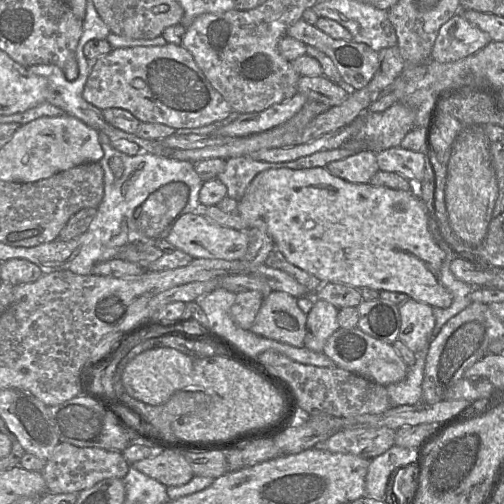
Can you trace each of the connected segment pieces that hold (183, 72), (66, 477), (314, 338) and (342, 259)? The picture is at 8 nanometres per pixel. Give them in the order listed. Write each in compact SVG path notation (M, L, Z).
M183 46L113 48L92 62L83 98L100 110L122 108L141 122L160 123L172 128L197 128L221 121L233 111L211 85L192 54Z
M59 442L42 470L46 484L46 493L79 493L93 487L103 479L123 479L130 468L122 452L101 448L81 448Z
M314 300L313 307L307 313L305 347L322 353L327 339L340 327L338 310L327 301Z
M326 167L267 169L258 173L250 182L238 201L237 212L249 228L258 228L267 233L288 262L323 283L401 292L433 308L446 308L453 301L452 293L440 279L445 252L435 242L428 227L429 213L417 190L351 183L333 175Z

